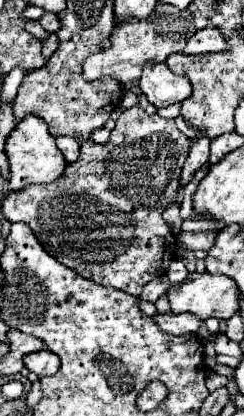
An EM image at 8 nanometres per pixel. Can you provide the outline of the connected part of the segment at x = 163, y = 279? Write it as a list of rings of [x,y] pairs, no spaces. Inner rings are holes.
[[[165,274],[164,276],[156,277],[144,286],[140,298],[154,304],[161,295],[167,292],[169,286],[168,278]]]

